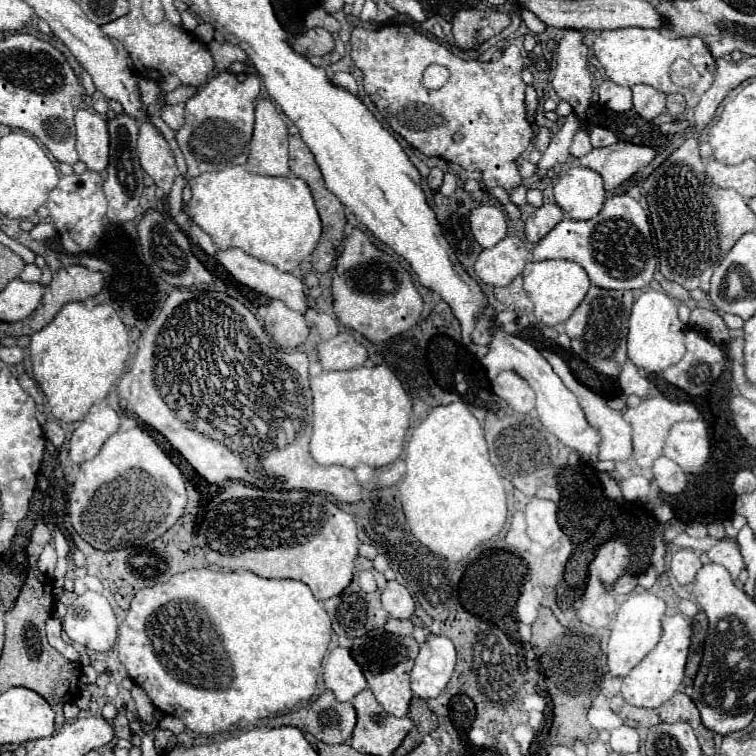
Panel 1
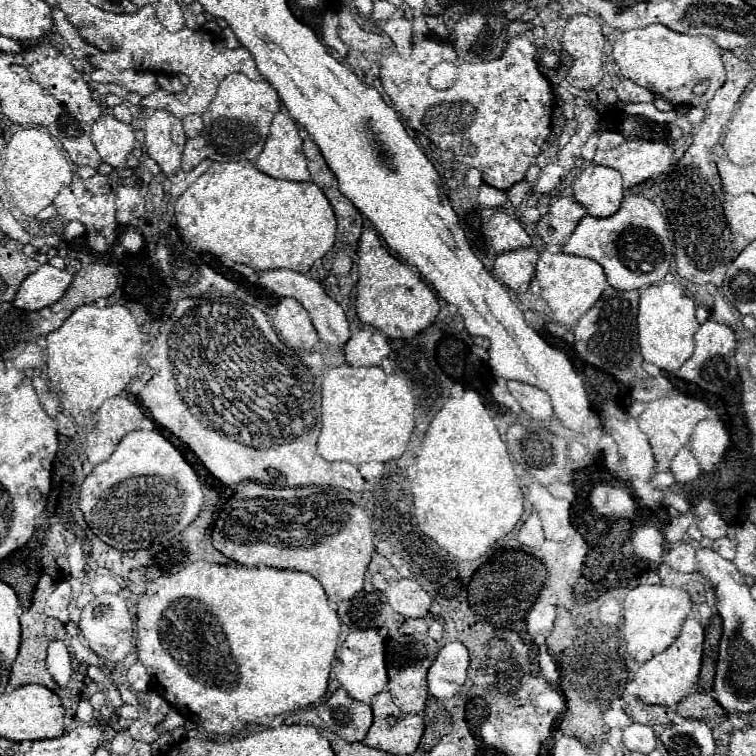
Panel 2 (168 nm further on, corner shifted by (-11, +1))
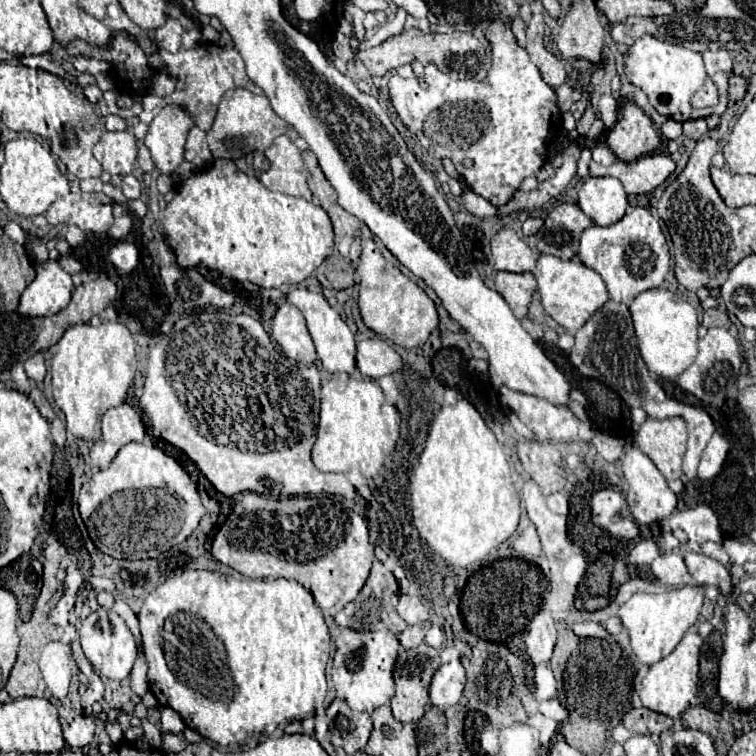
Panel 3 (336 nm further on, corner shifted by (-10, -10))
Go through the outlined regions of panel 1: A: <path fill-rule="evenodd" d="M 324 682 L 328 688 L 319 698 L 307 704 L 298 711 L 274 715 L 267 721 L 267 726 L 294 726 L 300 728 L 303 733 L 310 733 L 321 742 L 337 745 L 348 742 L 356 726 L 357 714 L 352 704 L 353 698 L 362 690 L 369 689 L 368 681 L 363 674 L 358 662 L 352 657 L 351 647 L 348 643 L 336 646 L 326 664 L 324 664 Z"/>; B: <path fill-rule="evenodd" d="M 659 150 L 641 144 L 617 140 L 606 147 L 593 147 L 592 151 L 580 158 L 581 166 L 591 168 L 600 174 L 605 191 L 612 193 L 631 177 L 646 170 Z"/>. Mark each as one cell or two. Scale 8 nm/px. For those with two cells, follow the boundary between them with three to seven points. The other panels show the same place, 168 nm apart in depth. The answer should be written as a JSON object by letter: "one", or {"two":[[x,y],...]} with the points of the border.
{"A":{"two":[[327,690],[329,689],[340,701],[351,701]]},"B":"one"}

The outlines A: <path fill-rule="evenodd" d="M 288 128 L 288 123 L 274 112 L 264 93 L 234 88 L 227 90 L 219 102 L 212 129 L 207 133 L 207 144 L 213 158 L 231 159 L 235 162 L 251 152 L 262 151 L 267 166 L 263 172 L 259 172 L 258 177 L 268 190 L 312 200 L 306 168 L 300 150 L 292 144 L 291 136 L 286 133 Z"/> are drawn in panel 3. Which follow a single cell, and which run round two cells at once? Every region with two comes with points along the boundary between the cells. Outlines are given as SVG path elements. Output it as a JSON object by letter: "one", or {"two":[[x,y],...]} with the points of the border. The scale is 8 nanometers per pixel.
{"A":{"two":[[287,134],[278,135],[262,152]]}}

